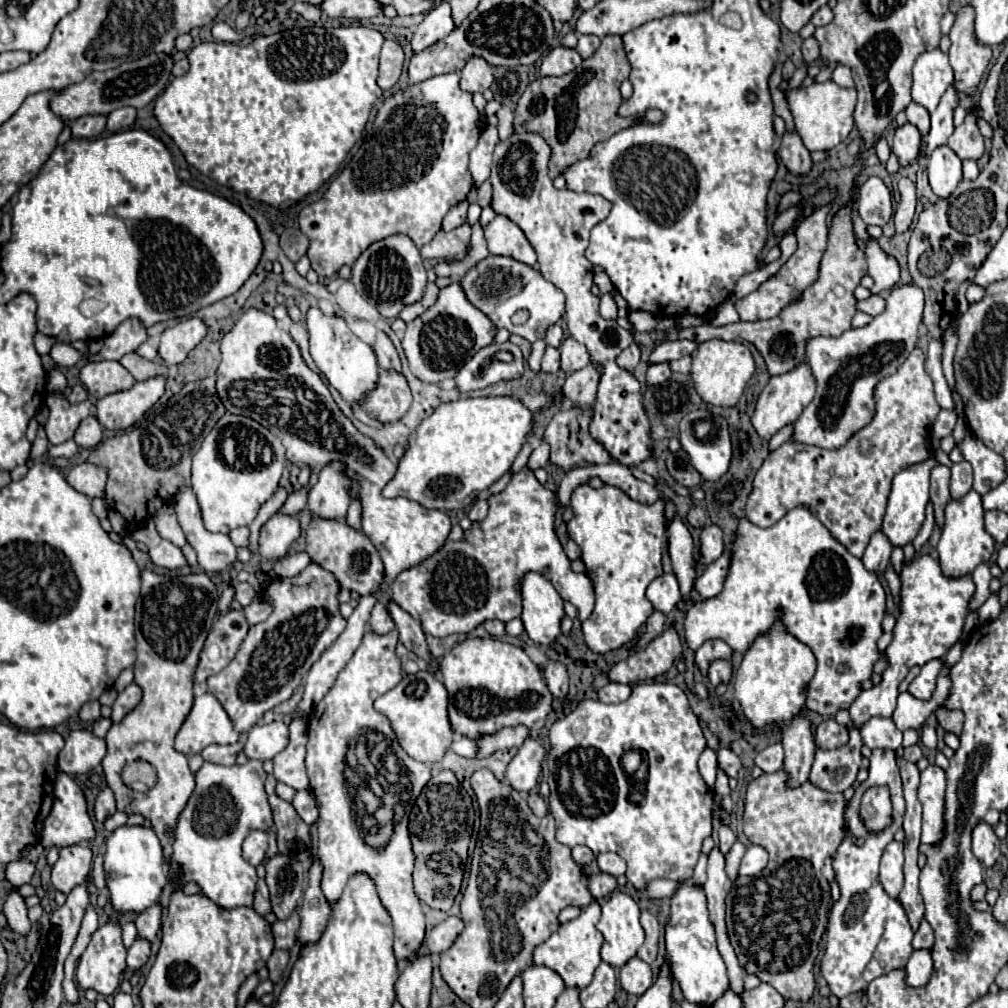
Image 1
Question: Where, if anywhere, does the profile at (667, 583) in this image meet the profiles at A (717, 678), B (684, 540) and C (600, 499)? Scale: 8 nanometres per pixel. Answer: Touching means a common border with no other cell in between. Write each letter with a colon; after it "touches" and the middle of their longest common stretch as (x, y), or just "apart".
A: apart
B: touches (677, 583)
C: touches (647, 588)

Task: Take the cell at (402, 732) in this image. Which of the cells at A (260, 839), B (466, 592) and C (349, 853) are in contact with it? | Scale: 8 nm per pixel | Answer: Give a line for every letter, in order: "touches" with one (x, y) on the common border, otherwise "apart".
A: apart
B: apart
C: touches (391, 726)

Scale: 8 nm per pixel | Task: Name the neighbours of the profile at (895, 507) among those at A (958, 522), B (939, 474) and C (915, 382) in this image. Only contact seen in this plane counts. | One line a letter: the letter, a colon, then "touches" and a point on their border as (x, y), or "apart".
A: apart
B: touches (929, 480)
C: touches (891, 486)

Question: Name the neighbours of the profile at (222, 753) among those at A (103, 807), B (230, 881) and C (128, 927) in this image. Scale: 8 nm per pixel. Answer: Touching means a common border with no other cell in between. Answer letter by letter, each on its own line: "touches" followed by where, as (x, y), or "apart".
A: apart
B: touches (219, 764)
C: apart

